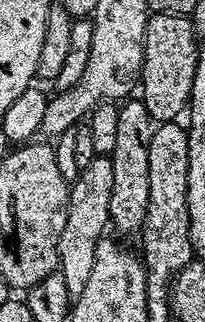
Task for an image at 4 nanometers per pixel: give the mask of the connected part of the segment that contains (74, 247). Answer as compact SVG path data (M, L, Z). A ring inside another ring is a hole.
M96 155L89 165L82 168L79 178L70 184L67 197L67 220L65 229L61 229L59 238L58 274L65 277L65 286L72 297L85 293L85 284L89 282L89 272L93 269L93 256L97 254L97 245L104 238L105 229L111 223L109 197L112 196L113 165L106 155Z

